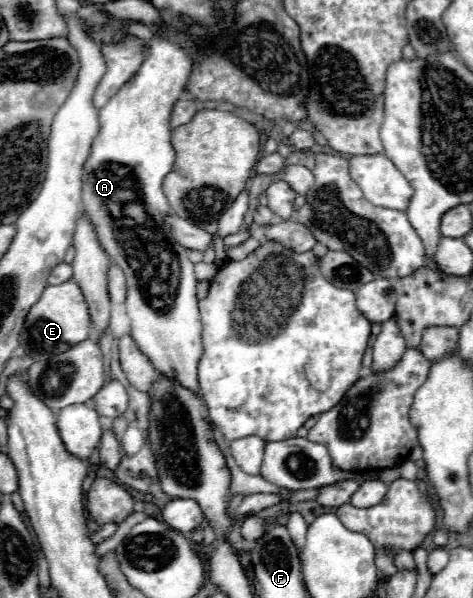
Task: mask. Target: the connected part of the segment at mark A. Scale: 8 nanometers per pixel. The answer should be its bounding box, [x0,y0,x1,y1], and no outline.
[83,38,201,390]

